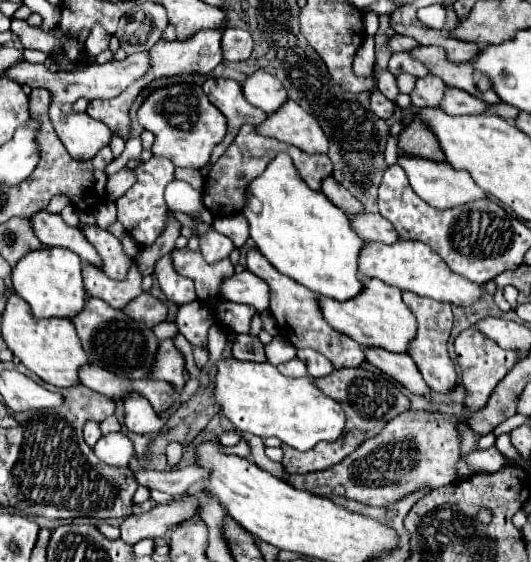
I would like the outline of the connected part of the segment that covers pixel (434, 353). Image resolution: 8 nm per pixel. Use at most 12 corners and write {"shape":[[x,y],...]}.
{"shape":[[404,292],[418,320],[408,350],[436,392],[458,384],[448,356],[452,306]]}

